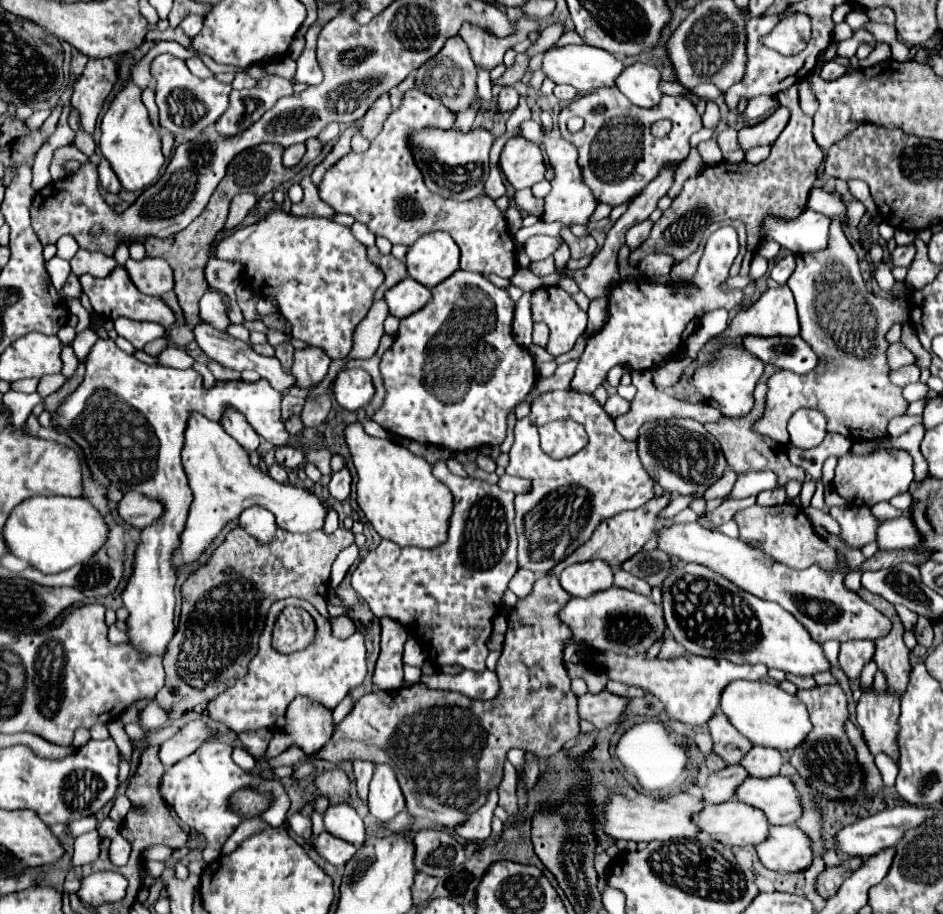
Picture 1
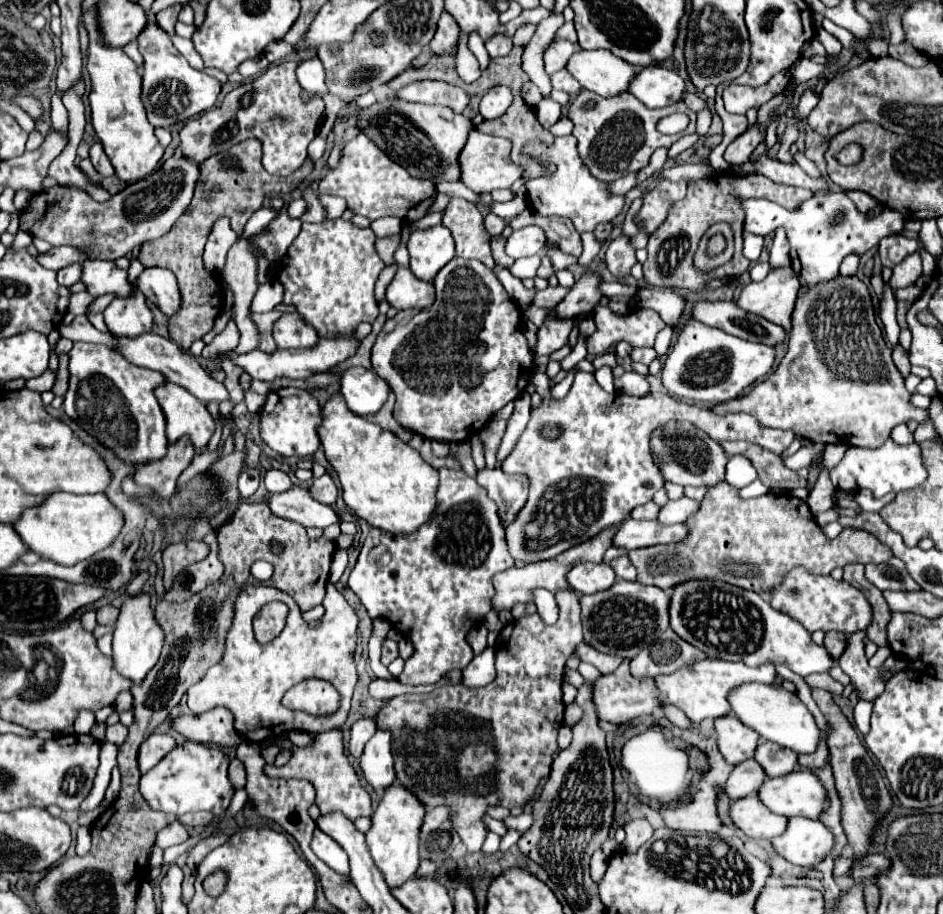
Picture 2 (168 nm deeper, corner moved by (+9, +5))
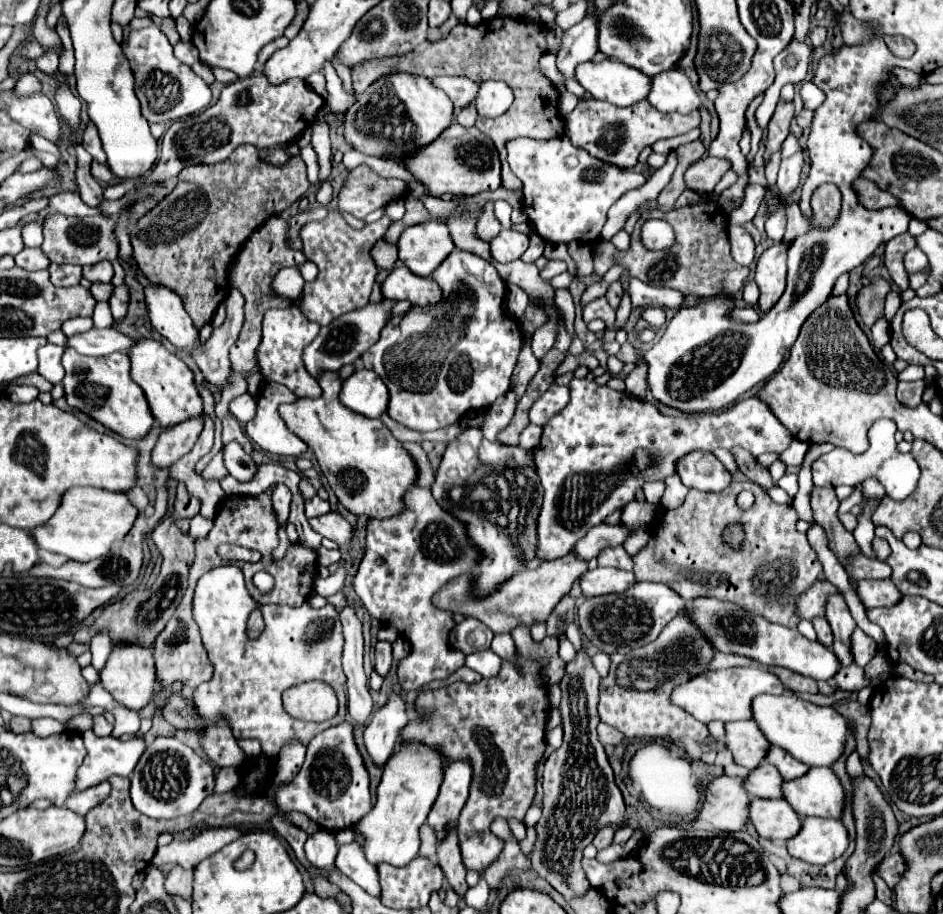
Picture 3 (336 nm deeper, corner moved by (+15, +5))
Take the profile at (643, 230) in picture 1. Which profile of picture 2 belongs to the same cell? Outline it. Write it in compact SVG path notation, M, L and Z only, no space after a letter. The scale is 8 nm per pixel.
M620 233L616 239L612 239L608 251L606 251L606 265L616 277L626 277L630 273L630 267L636 263L634 247L630 243L630 237Z

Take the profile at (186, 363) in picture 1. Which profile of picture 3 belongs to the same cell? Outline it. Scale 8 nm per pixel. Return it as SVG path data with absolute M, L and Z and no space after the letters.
M90 329L80 335L72 335L66 341L66 347L76 349L82 355L102 357L116 351L128 351L132 347L132 339L118 333L116 329Z

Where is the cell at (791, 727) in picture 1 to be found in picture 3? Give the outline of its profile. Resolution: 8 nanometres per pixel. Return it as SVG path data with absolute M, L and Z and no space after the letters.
M788 693L778 697L758 695L752 703L752 711L754 721L762 727L766 739L770 739L772 745L784 747L784 751L788 751L790 755L794 755L810 767L830 767L844 753L850 727L846 717L838 713L834 707L820 707L796 697L794 693Z

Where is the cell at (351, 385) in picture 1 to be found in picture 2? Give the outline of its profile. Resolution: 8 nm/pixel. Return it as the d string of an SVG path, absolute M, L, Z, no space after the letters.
M350 367L342 373L340 393L350 411L356 415L370 415L384 405L388 383L364 367Z

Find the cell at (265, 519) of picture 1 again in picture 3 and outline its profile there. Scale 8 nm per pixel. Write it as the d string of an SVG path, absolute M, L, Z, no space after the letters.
M232 441L232 443L224 445L222 453L224 453L226 469L230 471L232 477L236 477L238 481L250 481L254 477L256 463L252 461L252 457L248 453L244 453L244 449L240 447L240 443Z

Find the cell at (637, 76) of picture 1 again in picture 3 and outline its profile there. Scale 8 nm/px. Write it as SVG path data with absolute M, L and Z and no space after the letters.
M664 71L652 77L652 91L648 101L658 111L676 111L676 113L690 113L702 107L702 99L690 79L678 71Z

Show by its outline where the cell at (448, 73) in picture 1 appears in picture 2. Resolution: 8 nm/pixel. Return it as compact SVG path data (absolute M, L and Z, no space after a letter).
M446 11L442 13L440 21L438 21L438 29L434 39L430 41L430 51L434 53L434 57L440 55L456 55L456 47L458 47L458 23L454 23L454 17L448 15Z

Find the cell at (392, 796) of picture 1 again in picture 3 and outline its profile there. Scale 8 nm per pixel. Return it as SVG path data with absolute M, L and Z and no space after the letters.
M392 693L388 701L374 713L370 725L364 731L366 749L376 765L384 765L396 749L398 735L406 727L406 703L398 693Z

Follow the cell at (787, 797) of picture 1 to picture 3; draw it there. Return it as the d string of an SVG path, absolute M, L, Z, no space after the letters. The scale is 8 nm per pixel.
M810 767L804 779L784 781L784 799L800 811L800 815L842 819L844 787L830 767Z

